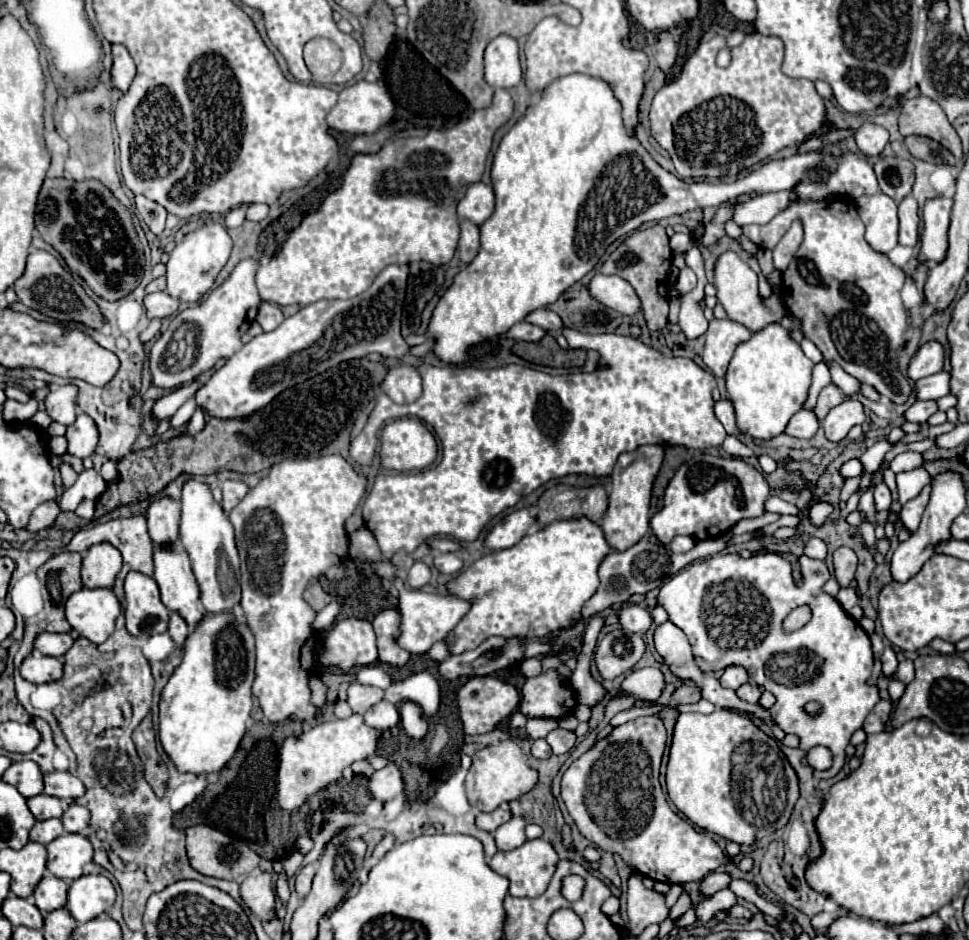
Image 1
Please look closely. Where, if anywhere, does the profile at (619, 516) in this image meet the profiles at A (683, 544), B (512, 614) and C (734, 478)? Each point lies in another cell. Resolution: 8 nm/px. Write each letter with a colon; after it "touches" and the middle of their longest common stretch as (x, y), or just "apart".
A: apart
B: touches (606, 537)
C: touches (649, 523)

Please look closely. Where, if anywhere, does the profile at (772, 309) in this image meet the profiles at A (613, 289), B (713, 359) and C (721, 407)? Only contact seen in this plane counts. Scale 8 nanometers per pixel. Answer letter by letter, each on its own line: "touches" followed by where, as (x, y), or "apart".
A: apart
B: touches (739, 323)
C: apart

